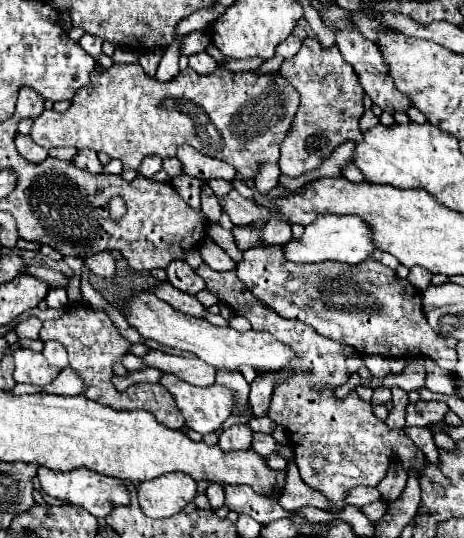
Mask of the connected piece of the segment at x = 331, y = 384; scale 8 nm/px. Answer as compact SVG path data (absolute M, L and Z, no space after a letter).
M202 264L196 268L196 274L206 282L206 290L218 296L218 300L224 300L234 314L248 318L252 330L270 332L276 340L288 344L296 352L296 358L284 368L292 372L292 376L286 382L276 384L272 392L268 418L286 428L302 480L334 504L330 512L340 512L346 506L344 498L350 488L378 486L394 458L400 460L406 470L420 470L426 464L424 454L414 446L404 430L388 430L388 426L374 416L372 404L358 398L354 390L346 398L336 398L334 390L350 378L344 344L320 336L312 326L282 318L274 310L268 310L266 304L252 296L234 270L216 272Z

